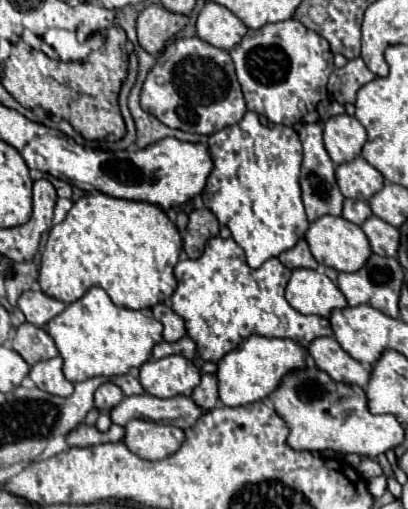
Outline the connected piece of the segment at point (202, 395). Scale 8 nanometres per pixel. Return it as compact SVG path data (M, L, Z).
M204 373L202 375L202 383L192 391L192 399L196 399L196 403L200 403L200 407L204 407L206 411L220 405L218 379L216 379L214 373Z

